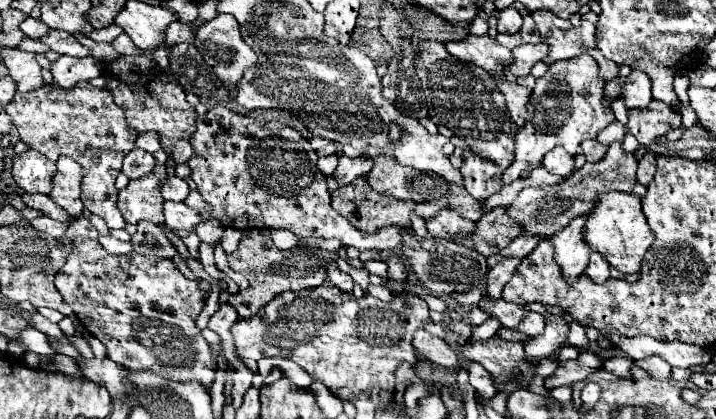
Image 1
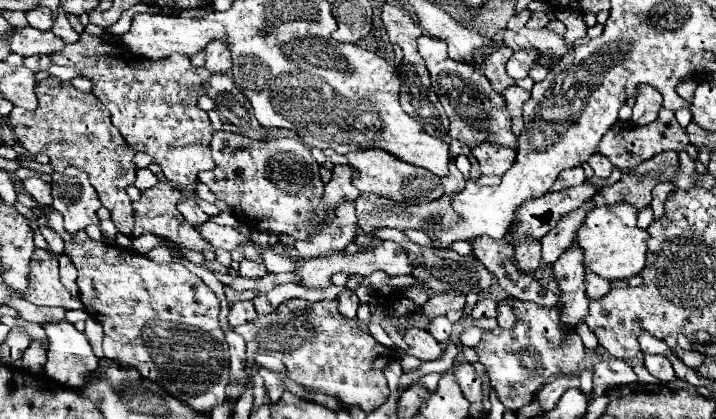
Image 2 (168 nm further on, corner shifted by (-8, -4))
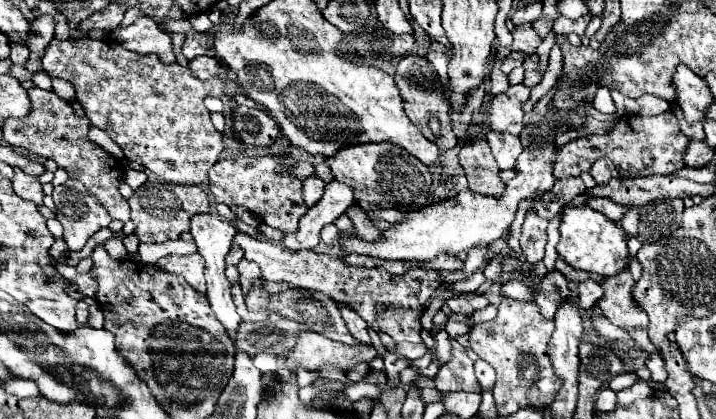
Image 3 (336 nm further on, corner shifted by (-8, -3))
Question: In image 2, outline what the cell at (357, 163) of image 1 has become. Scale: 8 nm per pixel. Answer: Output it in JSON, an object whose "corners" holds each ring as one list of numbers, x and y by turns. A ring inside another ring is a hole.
{"corners":[[336,164,334,166,334,176,324,188,322,202,318,206,318,216,324,216,326,208,338,208,346,200,356,200,360,196,360,190,354,188,352,184,352,168,346,164]]}

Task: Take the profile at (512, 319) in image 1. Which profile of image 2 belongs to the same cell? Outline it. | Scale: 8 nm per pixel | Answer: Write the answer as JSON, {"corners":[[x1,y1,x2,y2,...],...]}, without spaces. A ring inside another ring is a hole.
{"corners":[[480,298,470,316,472,318,496,318,498,316,498,302,494,302,490,298]]}

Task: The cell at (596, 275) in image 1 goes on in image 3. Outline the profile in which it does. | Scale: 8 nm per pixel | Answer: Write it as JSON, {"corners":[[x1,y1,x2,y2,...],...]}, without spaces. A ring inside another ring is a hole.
{"corners":[[586,279,586,281,578,283,578,305,582,309,590,309,592,305,596,305,600,295,602,295,602,287,596,281]]}

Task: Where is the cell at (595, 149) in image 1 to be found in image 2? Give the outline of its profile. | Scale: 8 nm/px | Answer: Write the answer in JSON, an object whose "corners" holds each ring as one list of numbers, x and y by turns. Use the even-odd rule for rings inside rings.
{"corners":[[592,154,590,160,588,160,588,164,590,164,590,168,594,170,594,174,600,176,600,178,610,176,610,172,612,172,612,168,614,168,612,162,610,162,606,156,602,156,602,154]]}

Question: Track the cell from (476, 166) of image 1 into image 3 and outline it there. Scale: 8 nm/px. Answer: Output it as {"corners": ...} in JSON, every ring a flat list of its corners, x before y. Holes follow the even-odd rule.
{"corners":[[488,131,486,139,488,139,488,145,492,149,492,155,494,155,498,167,500,169,512,169,516,165,520,151,522,151,520,137,514,137,510,133]]}

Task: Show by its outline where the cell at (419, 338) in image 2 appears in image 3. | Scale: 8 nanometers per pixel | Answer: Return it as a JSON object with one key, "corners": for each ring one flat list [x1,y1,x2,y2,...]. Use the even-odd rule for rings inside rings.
{"corners":[[398,343,396,345,396,353,400,353,402,357,406,357,406,359,418,359,418,357,422,357,424,353,426,353,426,345,424,343,420,343,420,345,412,345,412,343]]}

